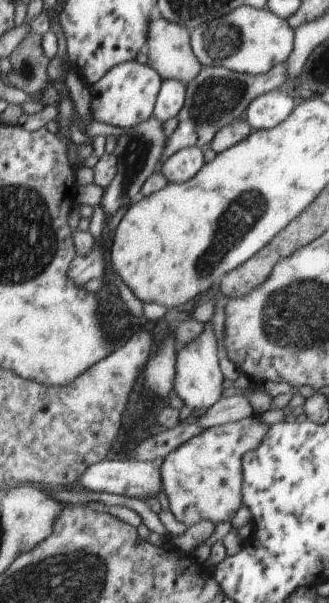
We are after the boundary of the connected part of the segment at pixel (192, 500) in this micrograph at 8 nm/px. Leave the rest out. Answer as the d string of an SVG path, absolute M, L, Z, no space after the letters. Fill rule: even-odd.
M251 415L239 422L208 427L199 436L170 452L164 458L160 472L173 516L187 527L200 520L211 520L215 524L231 522L243 505L243 455L255 450L265 440L269 428L259 420L259 416Z

